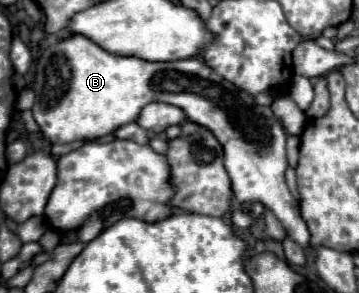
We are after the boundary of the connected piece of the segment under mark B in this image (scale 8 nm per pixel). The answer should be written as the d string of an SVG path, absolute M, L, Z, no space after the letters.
M69 35L43 51L37 61L33 91L37 99L31 113L39 131L43 139L59 145L111 135L119 127L137 121L141 109L153 101L181 107L191 121L211 129L223 145L225 169L231 177L235 199L239 203L261 201L275 213L293 241L303 249L309 247L309 229L285 183L287 131L269 107L259 107L249 93L225 81L201 57L151 63L111 55L83 35Z

